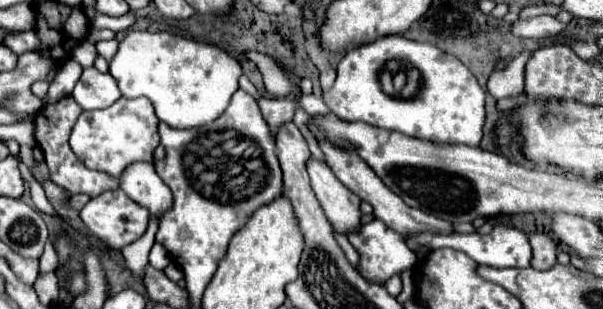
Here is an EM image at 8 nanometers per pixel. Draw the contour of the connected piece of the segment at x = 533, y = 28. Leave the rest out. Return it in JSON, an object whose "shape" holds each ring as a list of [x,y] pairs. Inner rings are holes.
{"shape":[[[533,16],[525,20],[517,20],[509,26],[509,32],[517,38],[547,38],[557,36],[565,28],[563,22],[559,22],[555,16]]]}

